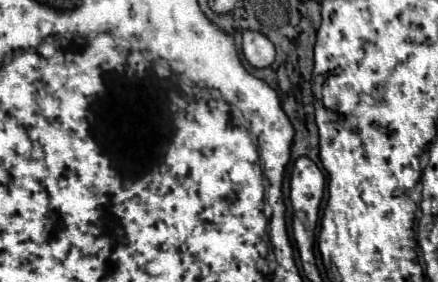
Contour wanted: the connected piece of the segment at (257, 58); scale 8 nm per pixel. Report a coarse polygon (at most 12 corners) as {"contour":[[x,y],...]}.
{"contour":[[244,31],[242,53],[254,67],[276,57],[272,41],[258,31]]}

